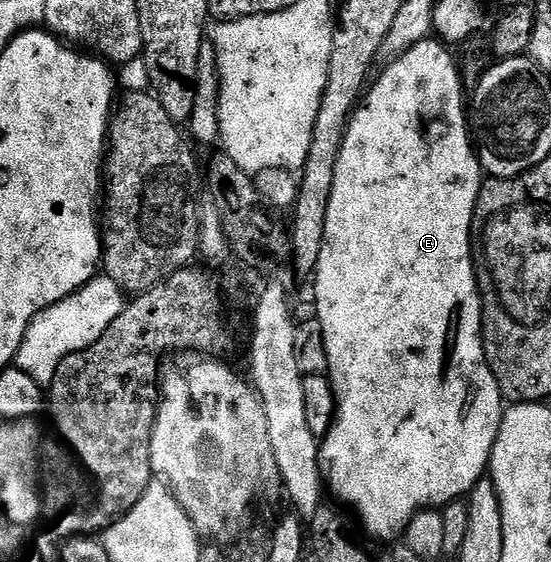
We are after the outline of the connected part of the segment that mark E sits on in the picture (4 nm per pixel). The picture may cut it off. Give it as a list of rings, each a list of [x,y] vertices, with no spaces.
[[[427,38],[420,41],[419,44],[412,45],[401,56],[389,61],[384,68],[386,69],[382,73],[380,73],[381,71],[377,73],[377,76],[379,75],[378,81],[374,85],[373,83],[369,85],[368,91],[364,96],[364,102],[359,103],[358,107],[354,109],[354,114],[350,118],[350,124],[346,128],[346,137],[342,143],[340,158],[336,162],[336,178],[332,182],[332,198],[328,198],[328,218],[324,221],[324,246],[320,250],[320,262],[318,263],[318,269],[313,274],[312,283],[314,283],[314,304],[318,307],[316,319],[318,319],[320,326],[324,330],[324,346],[328,350],[328,375],[334,387],[336,402],[338,403],[338,413],[334,416],[334,424],[330,428],[330,433],[324,437],[320,444],[322,478],[329,495],[331,492],[336,499],[343,500],[348,507],[354,508],[355,514],[362,519],[362,524],[366,527],[368,535],[375,536],[378,540],[394,540],[397,536],[399,539],[405,533],[406,528],[410,525],[410,519],[417,512],[438,510],[452,503],[453,500],[469,497],[470,491],[476,486],[476,482],[487,475],[490,467],[490,455],[496,446],[496,438],[502,425],[504,401],[502,399],[502,392],[498,389],[496,378],[486,361],[484,346],[482,345],[482,298],[478,295],[478,276],[474,273],[470,227],[474,221],[474,207],[478,201],[478,191],[480,191],[484,183],[484,173],[481,164],[478,162],[476,149],[471,137],[468,135],[468,112],[464,104],[462,108],[464,89],[462,87],[462,77],[458,75],[455,53],[443,41],[437,38]]]

